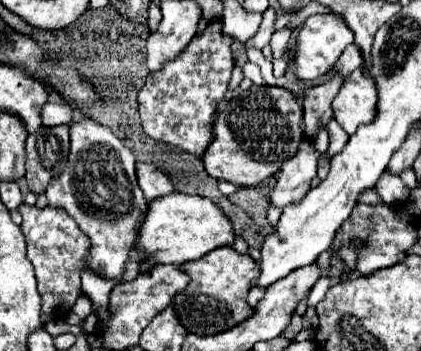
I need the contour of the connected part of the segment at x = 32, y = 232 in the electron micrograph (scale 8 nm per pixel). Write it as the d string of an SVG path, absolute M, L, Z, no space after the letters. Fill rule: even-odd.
M22 203L18 207L22 213L22 231L26 235L28 243L28 259L32 261L36 269L36 279L38 279L38 291L42 295L42 323L48 323L52 319L64 317L63 313L68 313L76 299L82 295L80 287L80 275L84 269L88 269L88 263L84 263L84 257L90 251L90 239L84 235L78 227L78 223L66 213L60 211L58 207L30 207Z

